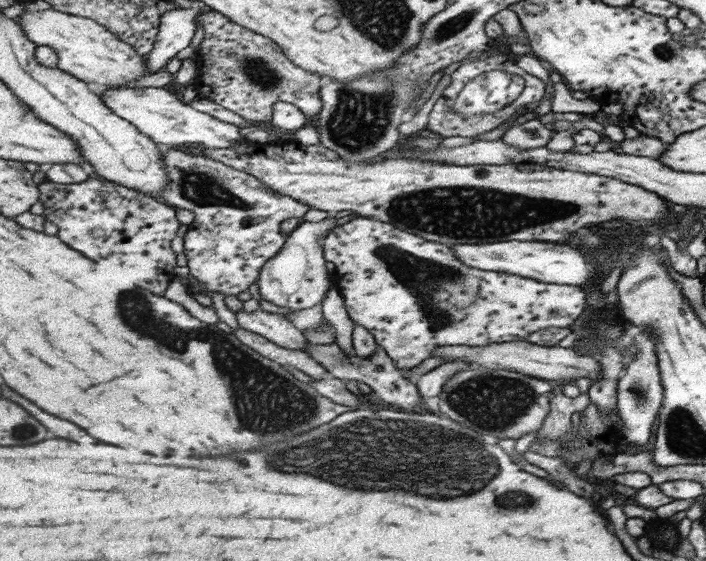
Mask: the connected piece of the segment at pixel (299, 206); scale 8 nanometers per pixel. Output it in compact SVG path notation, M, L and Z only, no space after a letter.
M163 144L159 146L164 150L165 171L171 180L162 200L197 214L184 237L183 250L190 274L199 280L199 285L193 290L217 291L225 293L225 296L249 290L253 282L258 282L268 260L277 256L288 240L281 231L281 222L287 218L299 220L311 207L295 197L271 189L252 174L232 168L223 161L204 154L187 154Z

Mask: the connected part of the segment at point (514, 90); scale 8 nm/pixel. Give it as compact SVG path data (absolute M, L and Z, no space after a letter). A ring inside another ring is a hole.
M503 70L483 73L469 81L454 108L462 116L485 116L512 104L521 96L525 78Z

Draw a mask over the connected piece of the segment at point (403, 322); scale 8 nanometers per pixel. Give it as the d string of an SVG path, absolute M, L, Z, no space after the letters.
M355 217L347 222L347 224L341 224L333 228L331 233L323 241L323 248L325 248L325 258L334 265L335 276L338 278L338 288L345 300L344 304L348 316L356 324L360 324L367 329L374 336L376 344L385 348L397 368L403 371L413 366L419 366L423 360L431 358L433 352L439 350L439 348L443 348L443 346L485 346L497 342L523 341L527 340L527 337L533 334L533 332L541 329L553 326L559 328L573 326L573 322L585 312L585 307L587 307L587 292L583 288L563 286L563 284L545 284L544 281L529 280L529 277L473 268L461 261L455 255L455 251L453 251L451 246L425 240L424 237L405 232L401 228L397 228L396 225L382 221L381 219Z

